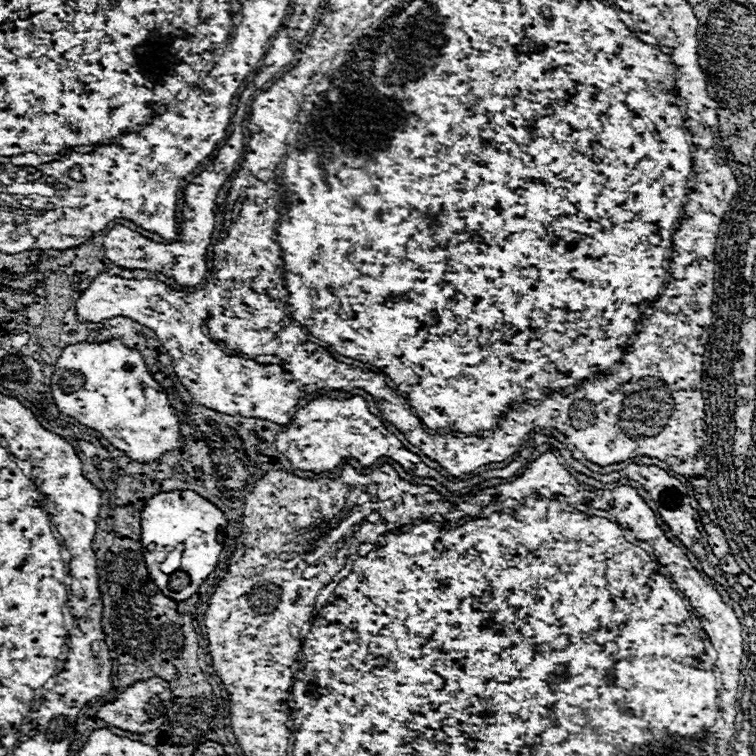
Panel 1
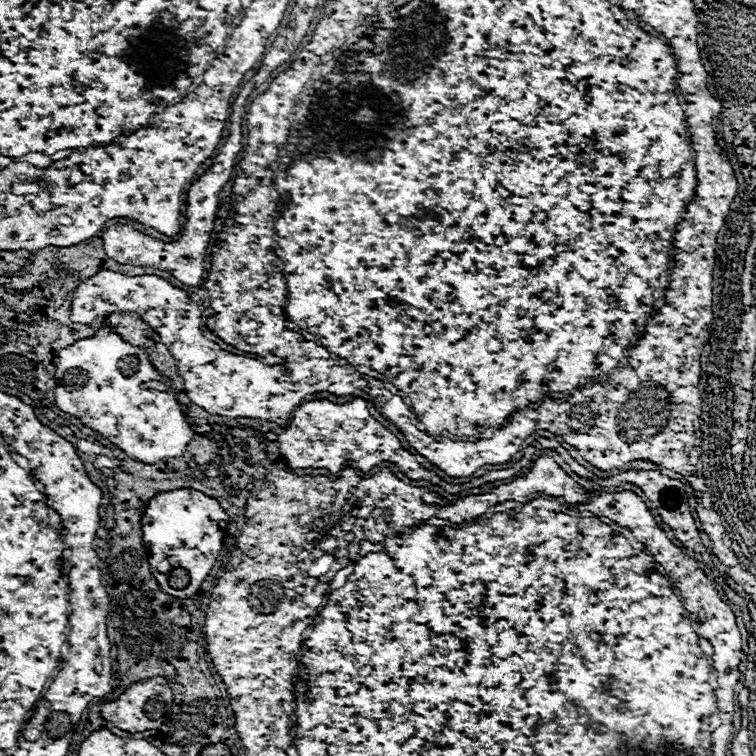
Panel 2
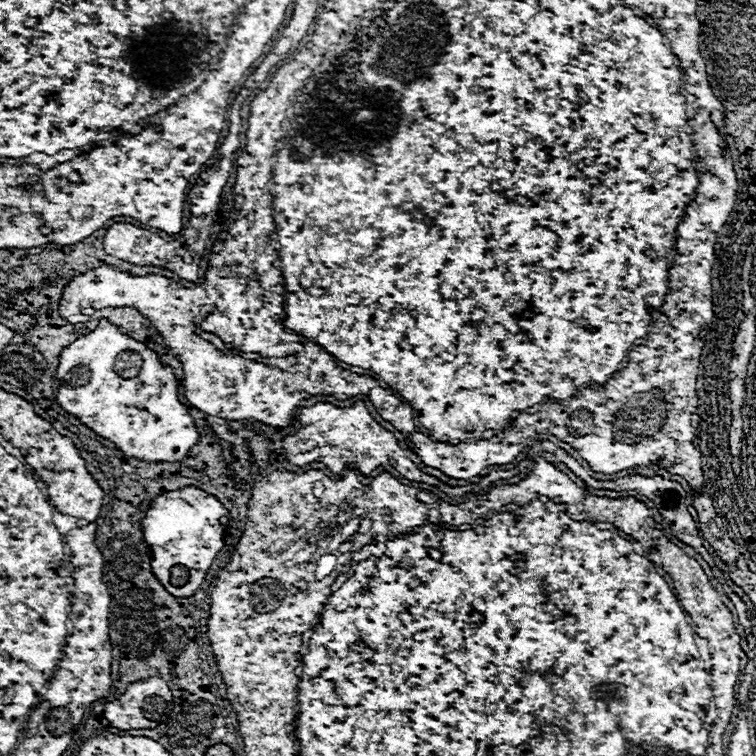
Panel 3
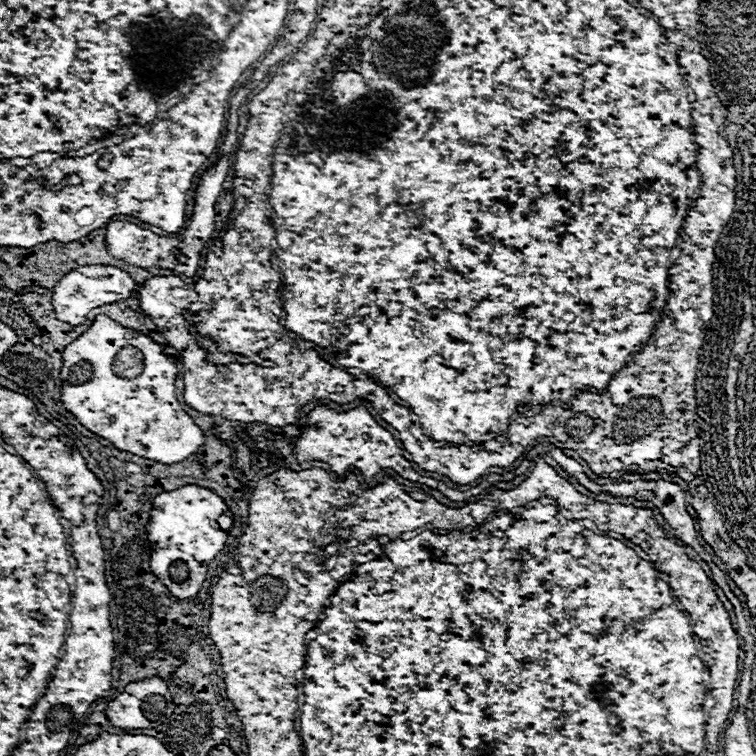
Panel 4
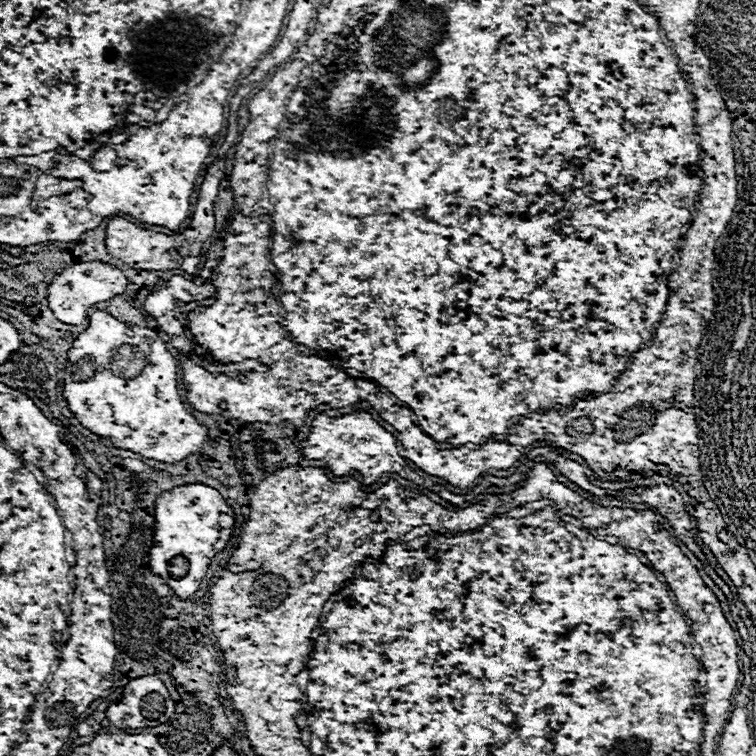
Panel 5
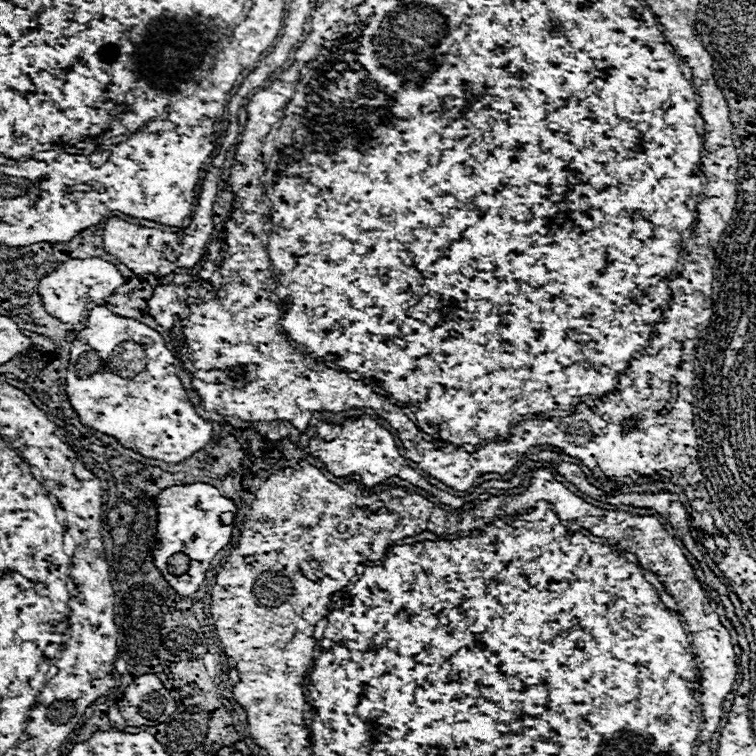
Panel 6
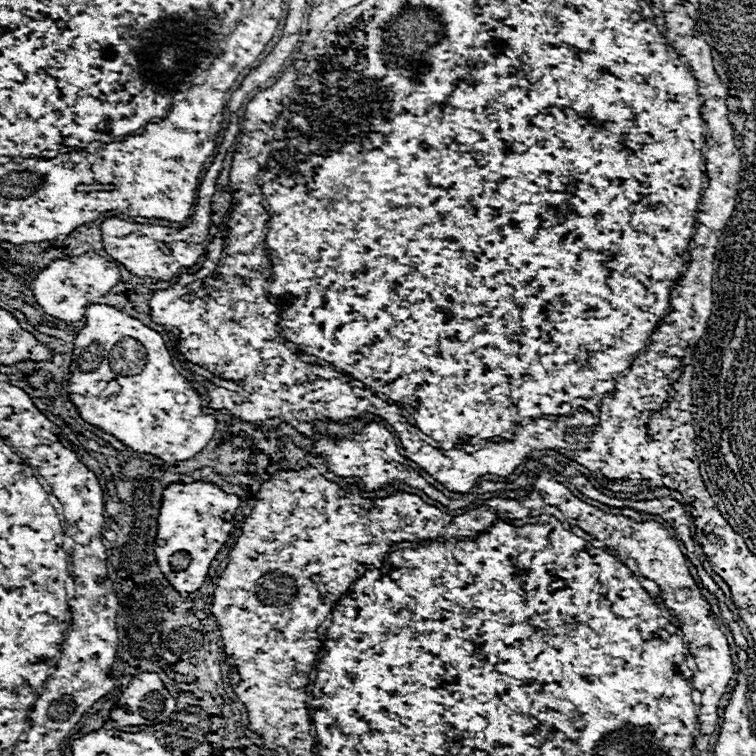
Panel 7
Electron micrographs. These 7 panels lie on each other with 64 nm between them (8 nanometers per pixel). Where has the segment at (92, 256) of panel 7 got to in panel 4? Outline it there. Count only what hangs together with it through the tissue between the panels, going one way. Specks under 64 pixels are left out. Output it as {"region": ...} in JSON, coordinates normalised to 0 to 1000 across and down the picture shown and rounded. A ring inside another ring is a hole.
{"region":[[[119,349],[119,352],[103,352],[95,360],[90,360],[69,384],[69,405],[74,413],[74,421],[103,431],[114,423],[116,413],[122,407],[138,405],[138,402],[148,402],[156,397],[164,397],[172,392],[177,381],[177,370],[159,354],[151,352],[135,352],[135,349]]]}

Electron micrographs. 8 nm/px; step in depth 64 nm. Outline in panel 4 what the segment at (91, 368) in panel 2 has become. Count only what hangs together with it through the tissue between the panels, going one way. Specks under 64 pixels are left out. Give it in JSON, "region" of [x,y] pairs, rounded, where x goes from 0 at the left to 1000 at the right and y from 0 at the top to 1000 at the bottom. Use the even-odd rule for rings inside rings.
{"region":[[[130,415],[122,431],[85,460],[82,476],[79,497],[85,497],[85,505],[79,529],[85,532],[85,540],[95,545],[108,563],[146,582],[156,595],[214,614],[233,614],[246,608],[270,587],[270,571],[251,550],[246,550],[233,526],[230,503],[235,487],[230,476],[217,468],[217,460],[198,444],[164,434],[148,421]],[[169,455],[190,468],[190,492],[175,503],[156,500],[146,487],[156,463]]]}

